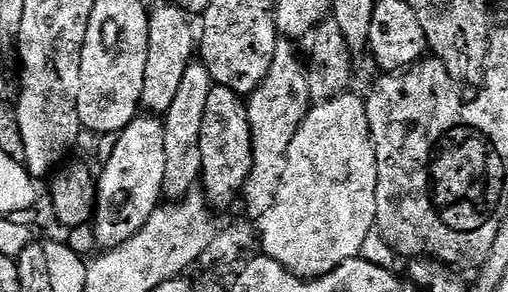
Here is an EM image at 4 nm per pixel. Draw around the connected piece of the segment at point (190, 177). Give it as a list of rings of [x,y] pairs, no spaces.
[[[200,61],[190,62],[183,73],[179,91],[171,101],[171,109],[163,116],[163,187],[161,194],[166,200],[180,201],[198,186],[201,177],[201,154],[198,141],[203,113],[207,107],[207,97],[215,86],[207,73],[205,64]]]

